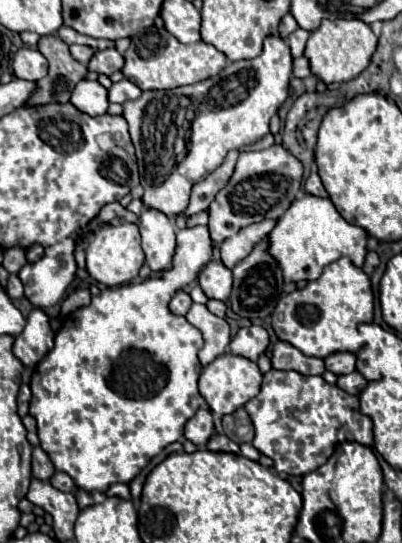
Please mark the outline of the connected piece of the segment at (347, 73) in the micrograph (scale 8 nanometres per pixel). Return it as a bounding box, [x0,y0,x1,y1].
[305,18,377,84]

